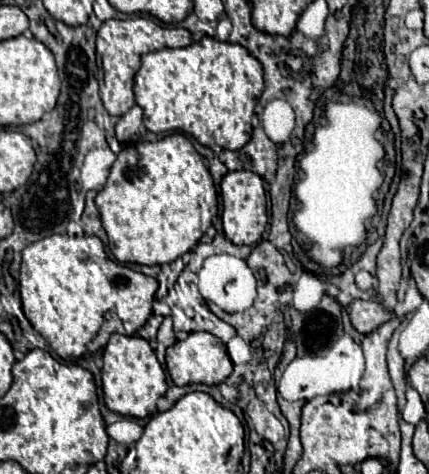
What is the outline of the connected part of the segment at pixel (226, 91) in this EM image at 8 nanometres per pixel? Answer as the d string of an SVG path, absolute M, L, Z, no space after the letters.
M205 36L185 48L163 48L141 56L141 68L135 74L135 102L143 110L143 124L151 132L181 130L205 146L221 146L227 150L243 148L253 132L251 120L257 98L263 90L263 66L241 44L219 42Z

